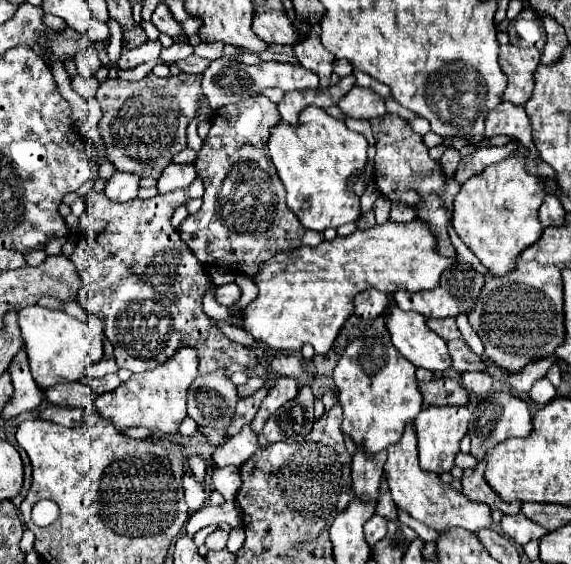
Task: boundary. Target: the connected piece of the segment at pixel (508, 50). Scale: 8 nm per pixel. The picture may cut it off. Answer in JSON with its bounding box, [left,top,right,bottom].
[499,43,541,106]

